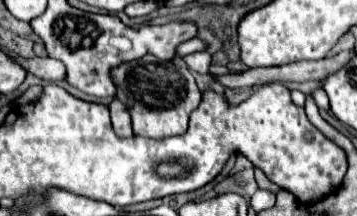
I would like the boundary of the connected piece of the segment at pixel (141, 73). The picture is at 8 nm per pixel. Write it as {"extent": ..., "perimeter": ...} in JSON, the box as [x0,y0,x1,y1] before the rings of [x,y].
{"extent":[110,58,202,138],"perimeter":[[[144,58],[144,64],[126,62],[118,68],[112,68],[110,74],[116,84],[116,96],[124,96],[136,136],[168,138],[184,134],[188,128],[190,112],[202,102],[202,92],[198,90],[192,72],[182,60]]]}

